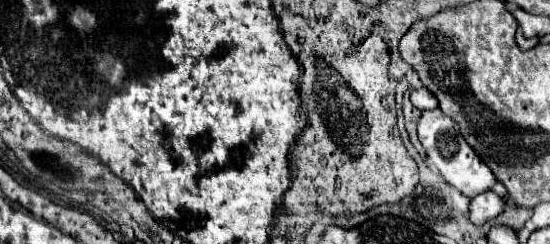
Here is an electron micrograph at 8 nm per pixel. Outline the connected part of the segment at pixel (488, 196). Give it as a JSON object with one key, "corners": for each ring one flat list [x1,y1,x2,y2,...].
{"corners":[[487,191,487,193,477,195,477,199,471,199,469,217,477,227,481,227,489,219,499,217,503,213,503,207,505,207,505,199,499,197,495,191]]}

